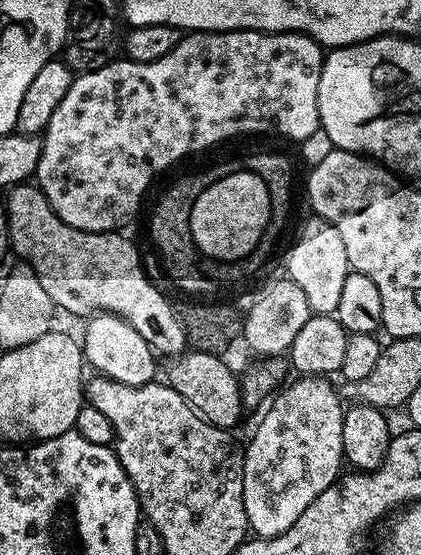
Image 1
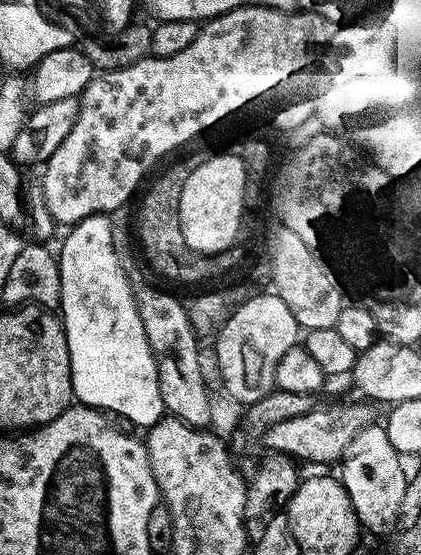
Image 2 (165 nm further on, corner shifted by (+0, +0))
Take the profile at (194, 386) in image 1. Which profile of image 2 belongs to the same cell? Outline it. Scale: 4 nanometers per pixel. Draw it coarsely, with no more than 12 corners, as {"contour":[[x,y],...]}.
{"contour":[[373,405],[316,406],[266,430],[269,453],[343,461]]}

